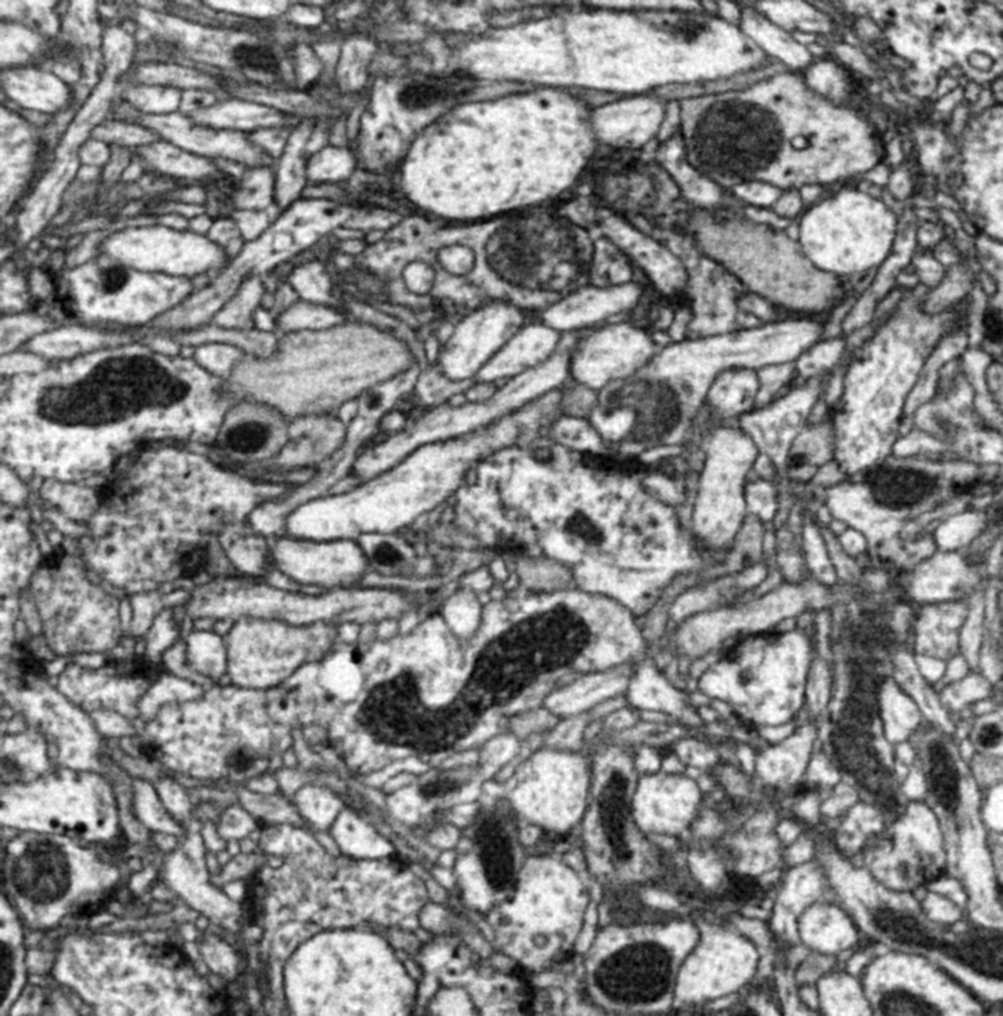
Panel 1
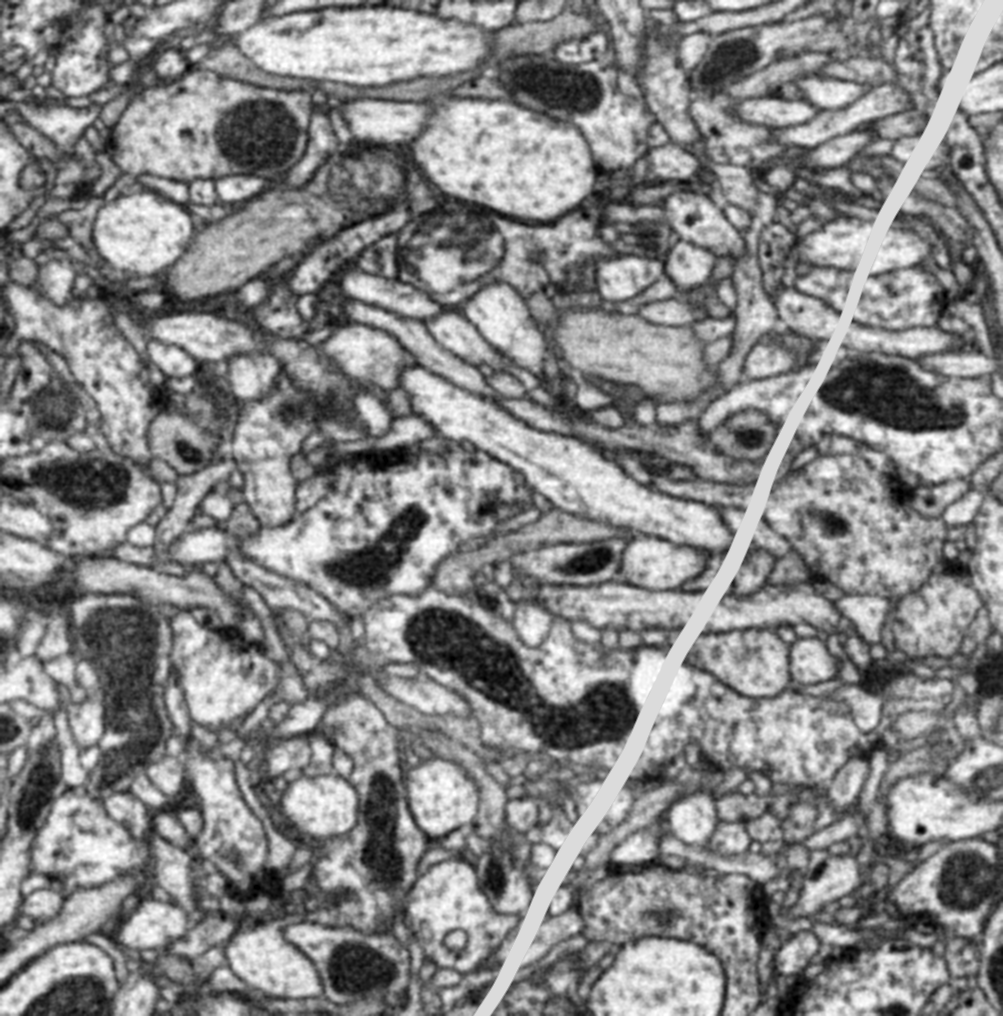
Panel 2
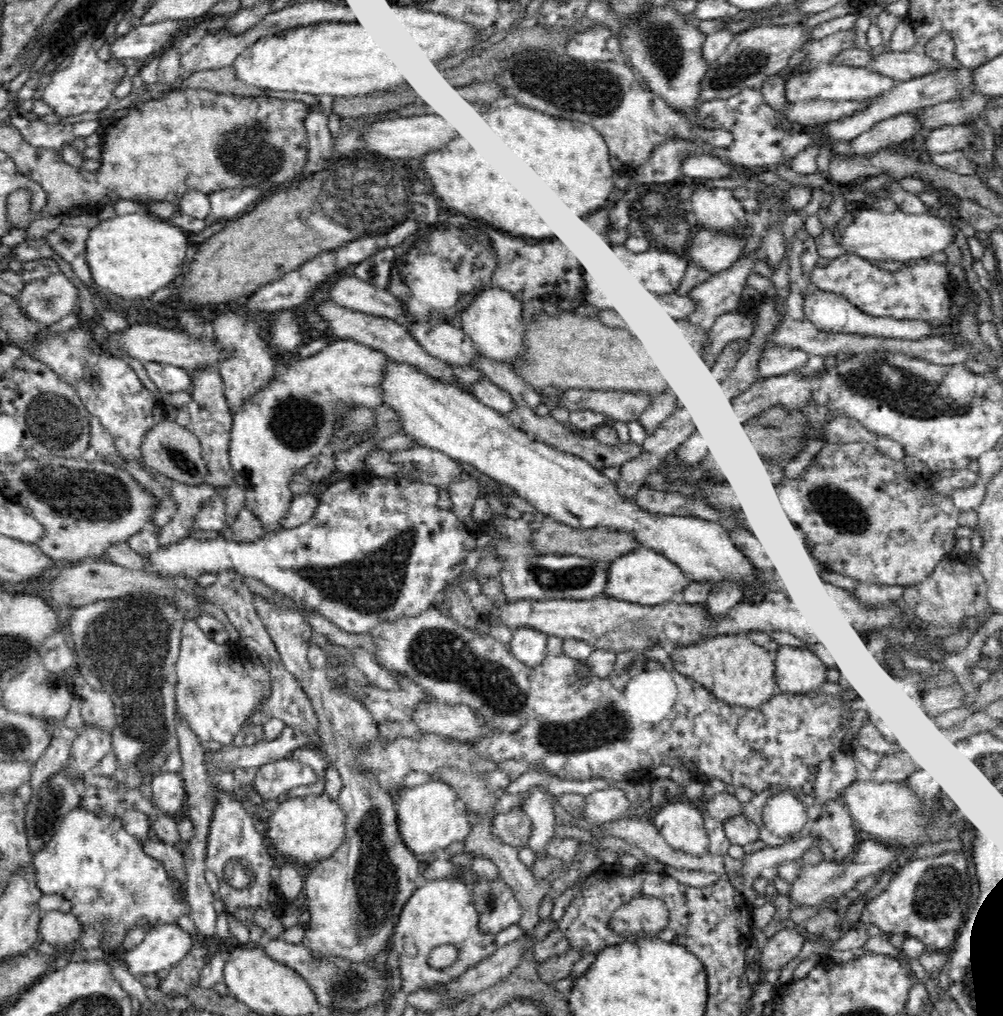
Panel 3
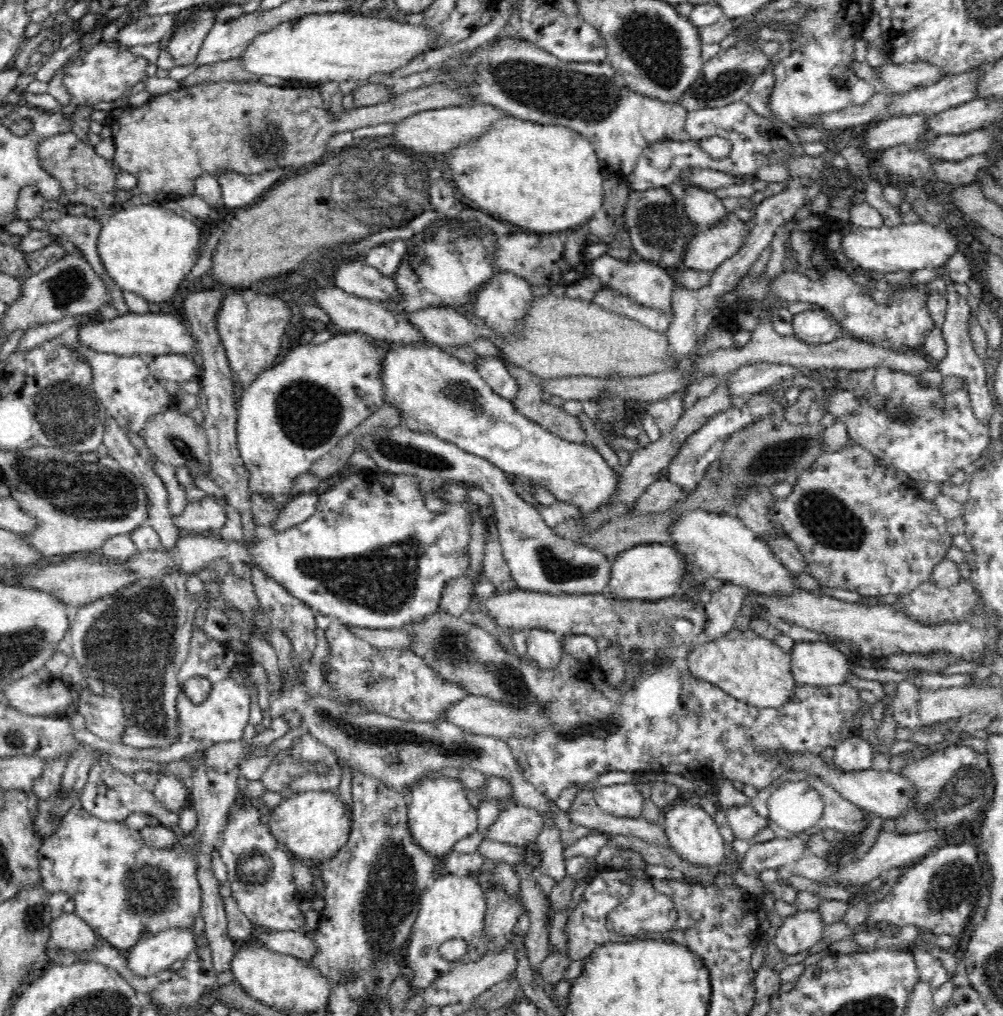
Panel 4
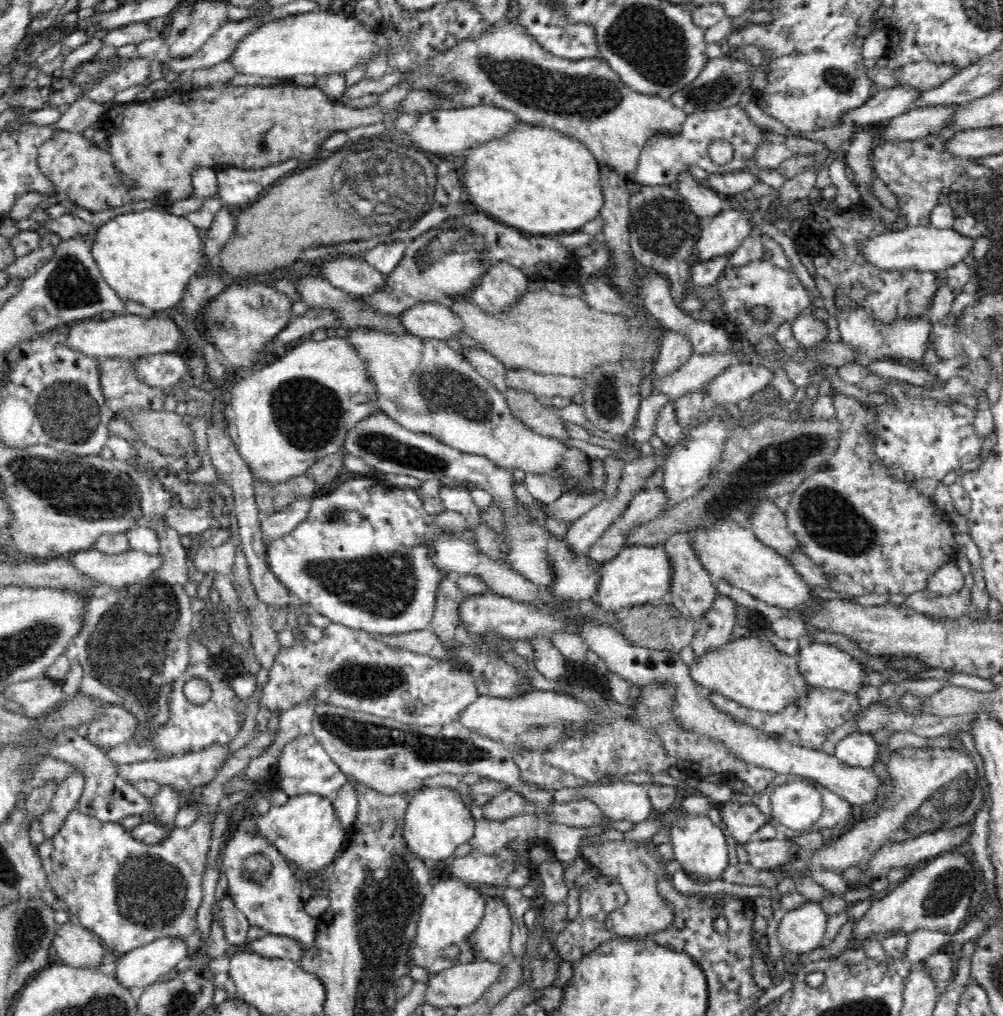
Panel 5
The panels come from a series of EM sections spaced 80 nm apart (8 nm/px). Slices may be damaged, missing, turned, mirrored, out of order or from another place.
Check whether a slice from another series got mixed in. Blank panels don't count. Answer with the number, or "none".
none

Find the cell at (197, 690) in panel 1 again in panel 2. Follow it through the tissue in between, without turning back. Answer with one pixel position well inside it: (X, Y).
(866, 705)

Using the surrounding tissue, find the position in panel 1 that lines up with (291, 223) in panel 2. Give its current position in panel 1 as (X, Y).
(702, 228)

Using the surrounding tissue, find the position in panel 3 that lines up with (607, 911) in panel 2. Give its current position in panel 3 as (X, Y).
(593, 911)

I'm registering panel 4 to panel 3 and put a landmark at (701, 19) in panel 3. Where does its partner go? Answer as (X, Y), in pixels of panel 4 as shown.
(693, 25)

